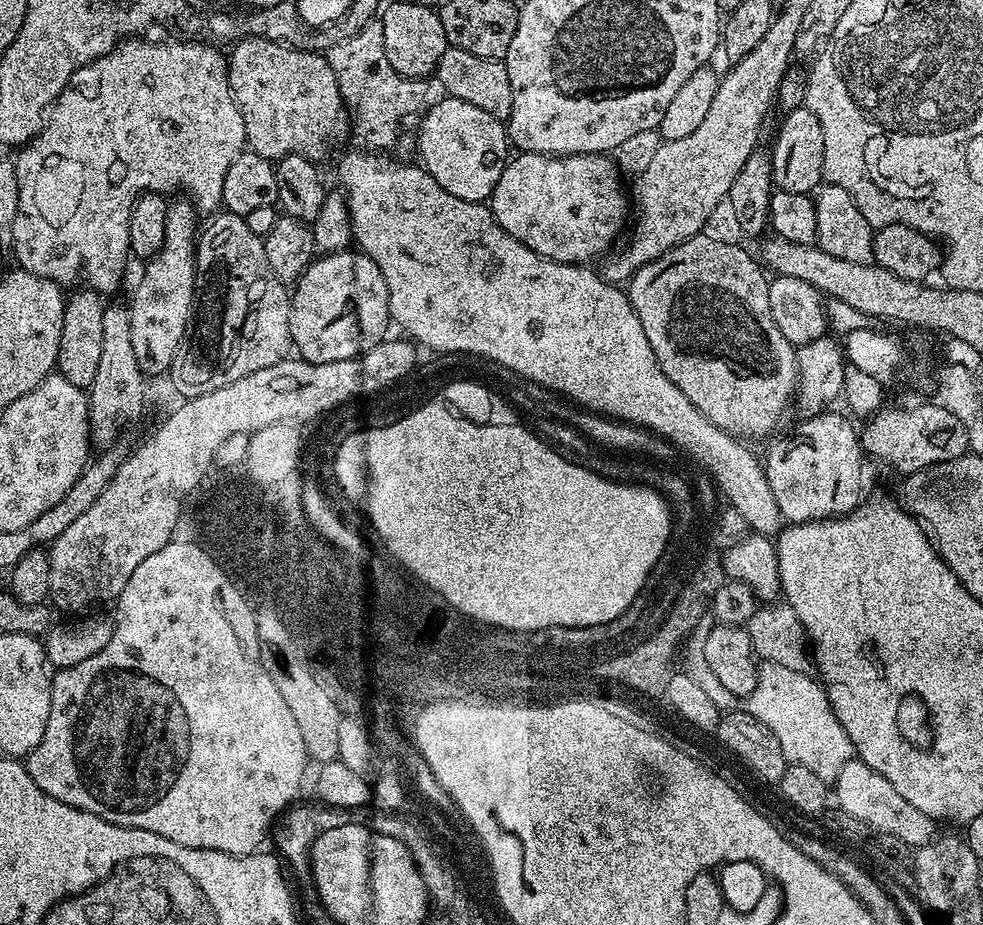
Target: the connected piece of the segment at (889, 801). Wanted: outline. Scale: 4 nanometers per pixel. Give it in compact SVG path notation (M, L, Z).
M859 758L846 762L846 766L838 770L834 781L834 800L840 803L837 804L839 811L858 818L858 822L865 824L872 832L890 834L906 842L913 850L931 842L938 832L937 821L910 806L910 802L906 802L906 798L902 798L902 794L898 794L898 790L894 790L886 778L882 778L882 774L870 770L870 766L866 766Z

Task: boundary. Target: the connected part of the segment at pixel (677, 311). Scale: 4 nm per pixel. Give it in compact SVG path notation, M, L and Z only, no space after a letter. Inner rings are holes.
M705 234L690 238L674 246L632 276L626 284L628 301L646 330L650 350L658 358L658 366L714 426L726 430L731 436L771 437L784 408L793 407L798 392L800 366L797 349L786 342L774 314L770 314L770 280L761 261L752 256L739 243L727 245Z

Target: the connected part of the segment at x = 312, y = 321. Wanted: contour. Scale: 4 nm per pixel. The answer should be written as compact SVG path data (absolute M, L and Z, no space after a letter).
M359 250L332 252L313 259L294 285L290 334L295 351L300 351L299 359L325 364L360 356L385 339L387 328L390 317L386 282L378 266Z

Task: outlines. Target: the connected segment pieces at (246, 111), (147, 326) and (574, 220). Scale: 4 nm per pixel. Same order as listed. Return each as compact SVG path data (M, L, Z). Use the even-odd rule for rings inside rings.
M247 36L244 40L237 40L235 44L231 45L230 55L227 57L228 61L228 85L232 91L234 102L238 106L238 110L244 119L246 126L246 144L251 151L256 152L262 158L271 160L273 162L281 160L284 156L290 154L298 154L304 156L308 160L315 160L317 162L323 161L322 158L331 150L335 144L340 144L344 139L350 136L350 112L345 107L344 98L339 92L338 82L335 78L335 72L325 60L325 57L319 52L303 52L297 48L291 48L288 44L279 44L278 42L270 42L265 36Z
M176 198L168 205L164 248L143 265L144 277L136 284L130 303L130 338L138 366L149 377L169 371L176 362L176 354L186 339L194 316L196 298L196 246L198 209L187 198ZM180 199L180 200L176 200Z
M595 152L577 156L513 155L492 191L492 216L506 234L547 260L581 266L601 255L600 260L630 220L630 200L620 189L620 172L612 159Z

